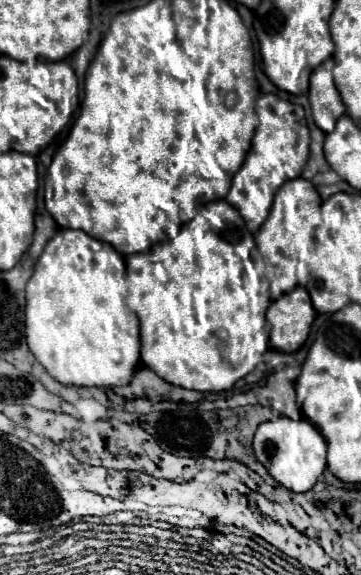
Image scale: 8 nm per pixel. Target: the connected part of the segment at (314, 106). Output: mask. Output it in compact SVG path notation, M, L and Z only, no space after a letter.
M325 60L321 66L313 70L309 82L309 103L313 120L323 132L333 132L335 122L341 114L345 114L345 106L341 96L333 84L333 60Z

